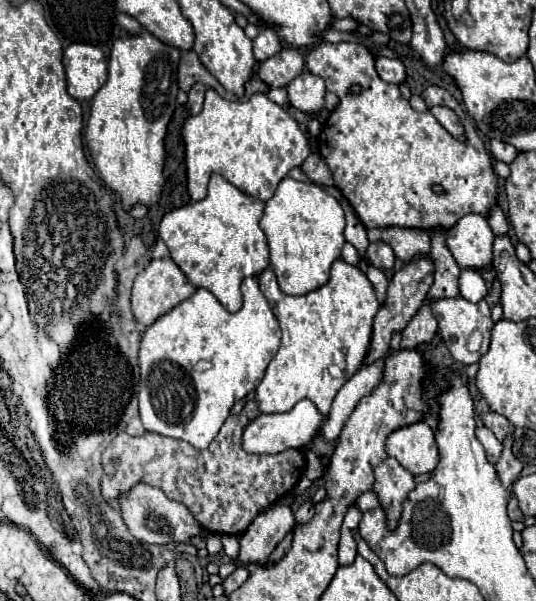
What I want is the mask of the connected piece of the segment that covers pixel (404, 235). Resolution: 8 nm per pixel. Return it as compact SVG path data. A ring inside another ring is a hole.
M395 227L395 229L375 229L369 231L371 241L385 241L389 243L395 251L397 251L397 259L401 261L411 261L411 259L419 259L419 255L429 255L431 251L431 235L423 229L403 229L403 227Z

